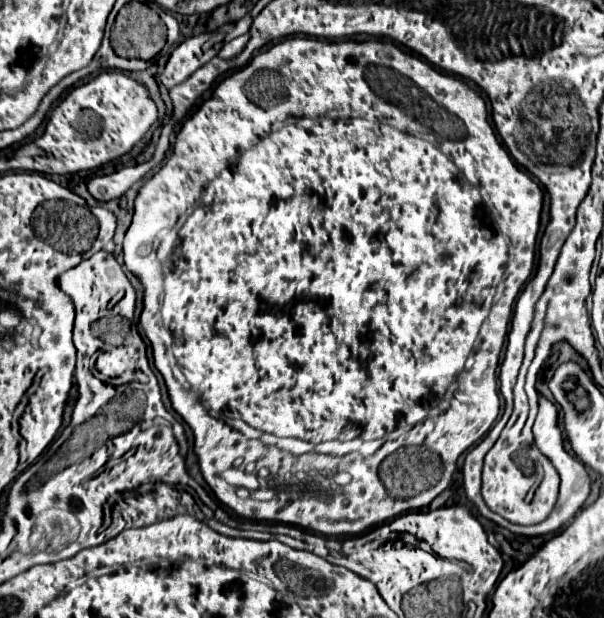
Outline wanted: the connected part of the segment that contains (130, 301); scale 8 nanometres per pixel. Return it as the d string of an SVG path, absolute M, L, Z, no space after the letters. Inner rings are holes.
M96 252L92 258L80 262L76 268L68 270L60 278L62 290L74 300L76 314L102 314L100 318L106 318L108 314L108 304L120 294L119 315L132 321L134 319L136 294L132 288L130 278L122 270L122 266L116 262L116 258L110 252ZM84 294L84 296L82 296Z

